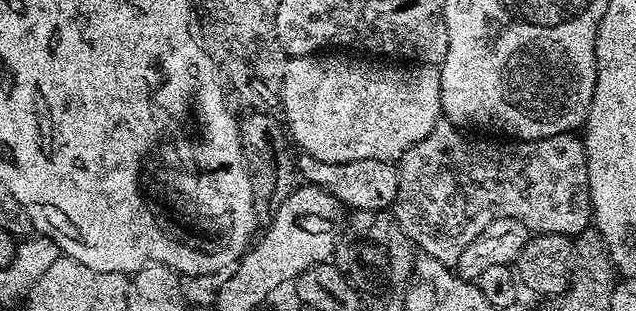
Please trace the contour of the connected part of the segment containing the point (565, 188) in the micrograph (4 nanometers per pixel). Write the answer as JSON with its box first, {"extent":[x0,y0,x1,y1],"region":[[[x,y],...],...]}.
{"extent":[392,119,594,267],"region":[[[439,119],[427,137],[402,154],[397,167],[400,191],[392,206],[394,220],[425,256],[451,267],[457,266],[464,247],[496,219],[538,217],[538,233],[559,233],[571,239],[592,225],[594,212],[588,187],[586,143],[574,133],[535,141],[491,139],[486,135],[471,135],[451,121]]]}

